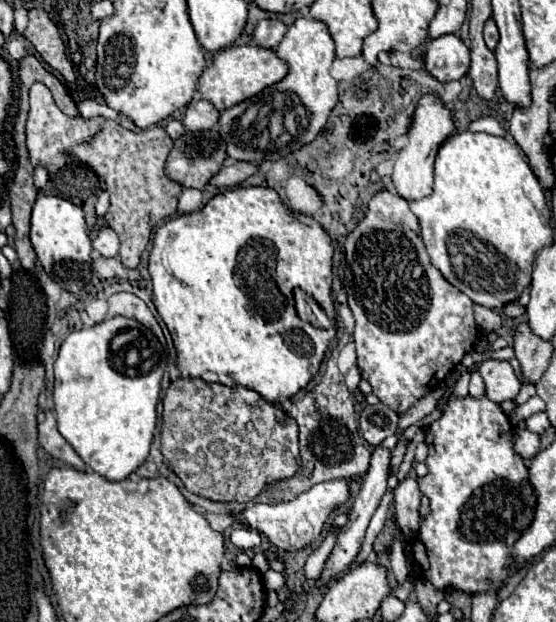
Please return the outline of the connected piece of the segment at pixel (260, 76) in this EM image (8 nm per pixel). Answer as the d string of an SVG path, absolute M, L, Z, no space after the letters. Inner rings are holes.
M244 44L244 46L230 46L218 52L214 58L214 66L204 70L198 84L202 98L214 102L214 106L218 106L218 110L222 112L242 100L256 96L264 88L280 82L286 74L288 74L288 64L286 60L278 58L274 50L256 44Z

